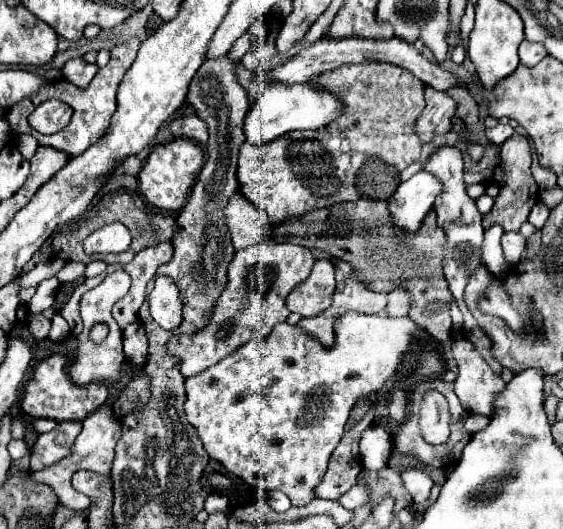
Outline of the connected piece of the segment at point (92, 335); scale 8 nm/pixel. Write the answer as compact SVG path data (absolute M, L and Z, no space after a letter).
M95 323L95 325L91 327L91 331L89 331L89 339L91 339L91 343L101 345L101 343L105 341L107 333L109 333L109 329L107 329L105 323Z

